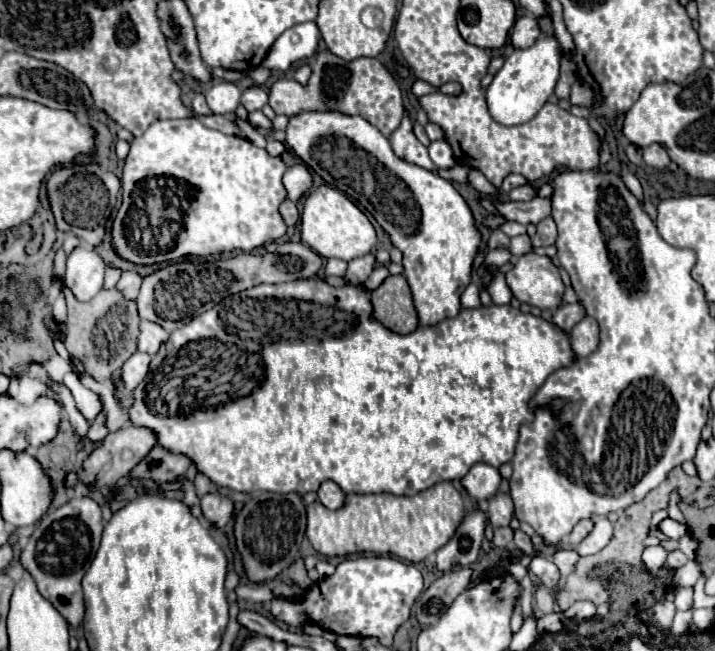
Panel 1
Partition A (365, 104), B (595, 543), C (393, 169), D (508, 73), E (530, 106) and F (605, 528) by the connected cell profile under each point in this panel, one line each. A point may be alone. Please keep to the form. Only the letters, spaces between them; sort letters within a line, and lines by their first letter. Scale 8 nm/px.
A
B F
C
D E

